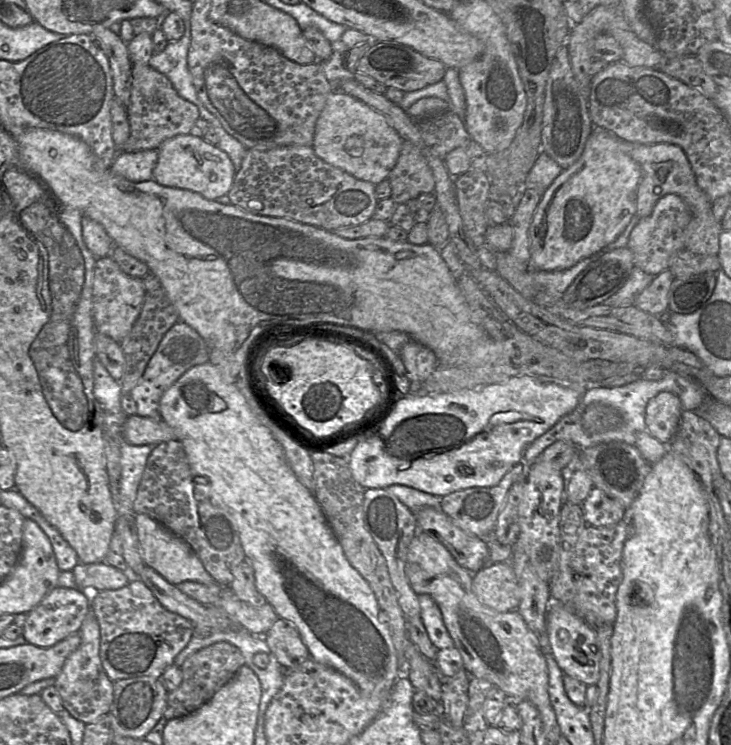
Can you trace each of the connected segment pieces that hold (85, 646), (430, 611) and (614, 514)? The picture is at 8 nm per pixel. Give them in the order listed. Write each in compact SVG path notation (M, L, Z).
M91 609L79 633L81 643L66 659L62 670L55 678L55 687L69 714L84 724L91 724L110 712L114 700L114 682L107 676L101 663L100 627Z
M428 594L418 595L418 599L421 608L421 619L432 644L438 650L453 647L453 639L444 624L437 603Z
M593 487L582 504L584 519L595 527L612 526L625 515L623 504L598 487Z

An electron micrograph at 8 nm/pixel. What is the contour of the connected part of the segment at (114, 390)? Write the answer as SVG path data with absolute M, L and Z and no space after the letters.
M98 358L93 362L94 387L93 392L102 409L113 415L123 413L126 419L129 417L121 407L121 397L123 395L119 382L114 380L105 366Z

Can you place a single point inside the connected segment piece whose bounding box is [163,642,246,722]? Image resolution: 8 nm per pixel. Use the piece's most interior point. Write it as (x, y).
(206, 671)

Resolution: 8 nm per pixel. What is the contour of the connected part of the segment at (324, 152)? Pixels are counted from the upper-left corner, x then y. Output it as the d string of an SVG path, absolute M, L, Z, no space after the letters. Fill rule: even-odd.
M333 90L317 119L312 149L327 164L377 185L388 179L403 141L381 113L347 93Z

